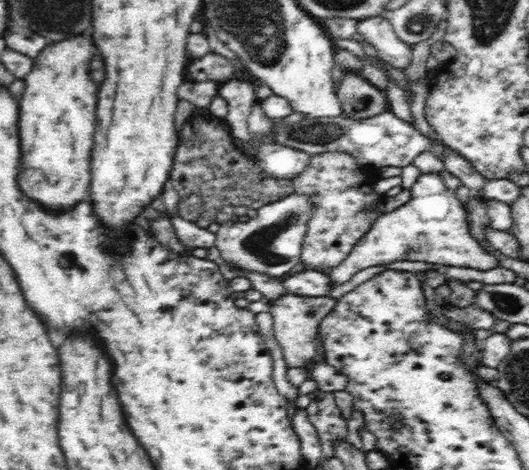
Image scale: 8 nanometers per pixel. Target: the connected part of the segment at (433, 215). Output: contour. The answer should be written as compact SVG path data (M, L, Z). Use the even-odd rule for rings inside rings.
M423 174L409 189L411 200L392 212L382 214L373 227L353 246L345 260L328 273L337 287L348 282L359 270L399 260L439 266L463 266L475 270L500 267L497 259L481 247L469 232L466 210L453 191L445 187L441 175Z

